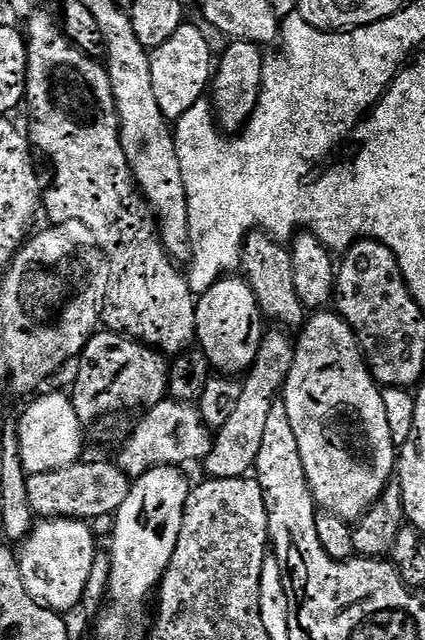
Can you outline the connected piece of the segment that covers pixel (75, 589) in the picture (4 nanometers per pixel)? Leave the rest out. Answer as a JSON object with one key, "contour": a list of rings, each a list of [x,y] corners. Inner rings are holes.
{"contour":[[[51,517],[39,520],[31,529],[26,540],[21,542],[20,556],[18,557],[20,575],[24,581],[26,593],[36,603],[40,603],[44,608],[50,609],[54,613],[63,615],[69,614],[69,609],[77,607],[94,565],[94,533],[90,529],[93,528],[84,521],[73,521],[70,517]]]}

